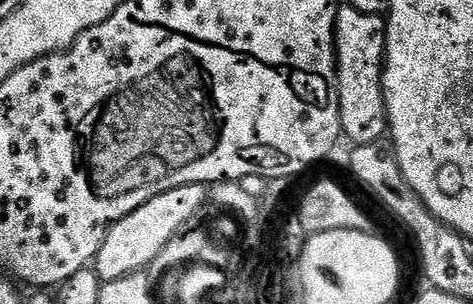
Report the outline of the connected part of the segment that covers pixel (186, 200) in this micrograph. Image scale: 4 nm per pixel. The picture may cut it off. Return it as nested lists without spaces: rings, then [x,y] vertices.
[[[203,185],[179,186],[162,196],[154,196],[134,212],[108,227],[108,235],[98,252],[94,269],[101,283],[116,282],[119,278],[129,278],[149,269],[155,257],[162,252],[172,238],[179,235],[189,225],[188,222],[209,201],[210,194]]]

